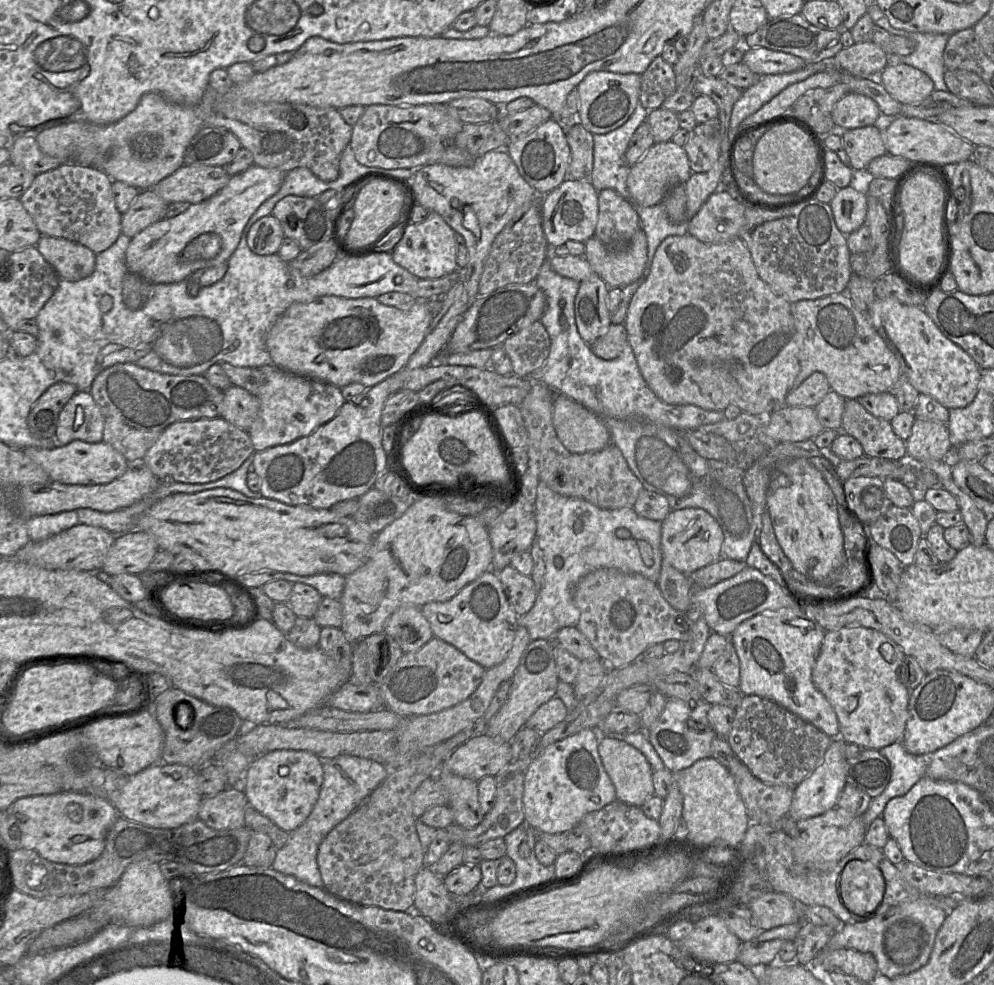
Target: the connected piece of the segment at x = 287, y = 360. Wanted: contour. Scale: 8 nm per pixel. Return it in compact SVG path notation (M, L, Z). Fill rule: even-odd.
M322 296L310 302L290 305L267 333L266 347L273 365L279 369L338 388L354 382L370 388L405 367L422 343L432 318L430 302L426 300L417 300L409 309L401 310L381 304L372 297Z

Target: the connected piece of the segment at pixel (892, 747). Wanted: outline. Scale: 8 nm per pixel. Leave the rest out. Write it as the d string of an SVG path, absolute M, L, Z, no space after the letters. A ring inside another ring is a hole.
M901 741L894 742L878 750L891 767L891 778L885 790L873 798L867 811L862 815L866 827L878 817L892 798L904 796L923 776L927 770L927 756L909 753Z

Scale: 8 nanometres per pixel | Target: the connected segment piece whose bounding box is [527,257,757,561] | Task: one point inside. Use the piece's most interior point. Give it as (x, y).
(651, 434)

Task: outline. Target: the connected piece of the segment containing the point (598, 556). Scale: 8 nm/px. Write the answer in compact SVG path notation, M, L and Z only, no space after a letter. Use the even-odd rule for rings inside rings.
M539 481L535 501L536 539L543 552L545 573L533 607L519 616L519 624L526 627L531 640L554 640L555 634L564 627L577 627L580 610L573 599L573 590L585 575L600 568L613 568L625 573L638 573L651 581L658 582L661 572L662 554L662 522L643 518L631 507L620 509L603 509L592 503L575 497L562 496L551 490L544 482ZM619 528L630 531L630 537L620 539L616 536ZM638 541L647 541L653 550L653 564L644 564L640 555Z

